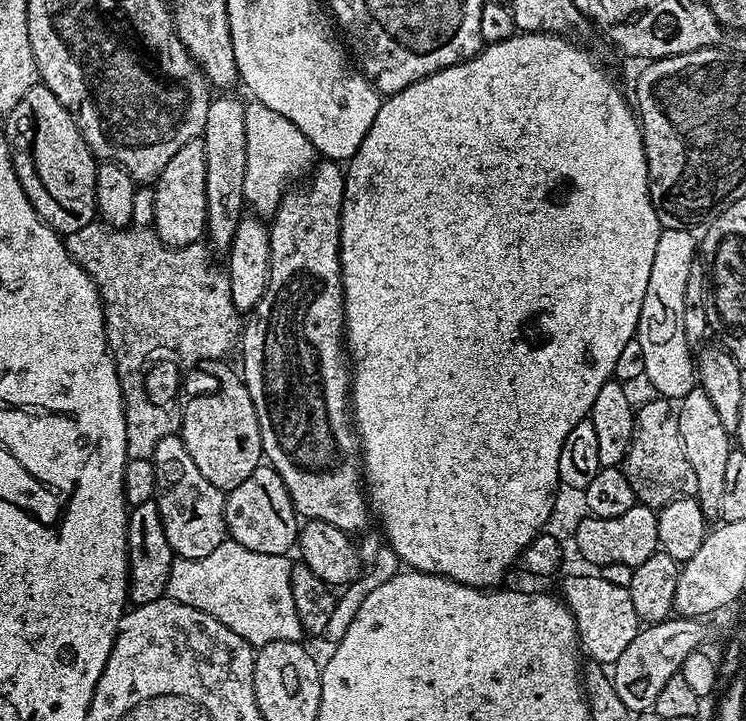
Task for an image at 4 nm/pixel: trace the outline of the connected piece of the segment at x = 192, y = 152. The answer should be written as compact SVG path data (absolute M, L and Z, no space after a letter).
M203 139L186 142L154 181L154 227L160 241L169 248L184 248L205 235L208 226L206 198L206 150Z

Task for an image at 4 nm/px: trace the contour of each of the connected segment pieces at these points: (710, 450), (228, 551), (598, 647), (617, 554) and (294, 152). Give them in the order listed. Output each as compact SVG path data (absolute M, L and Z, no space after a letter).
M699 386L679 401L676 417L682 430L682 446L686 450L686 458L690 458L690 466L694 466L694 476L698 478L696 496L705 516L715 517L720 511L722 486L726 483L726 458L730 451L729 429L722 426L722 418L718 418L714 402L710 402L708 395Z
M226 538L204 558L175 557L166 594L169 599L218 618L253 647L259 648L274 641L301 641L304 631L290 587L292 565L288 556L260 554L248 550L237 540Z
M576 574L565 578L560 592L576 620L581 647L585 647L598 660L597 663L615 665L630 643L634 642L642 626L628 589L608 582L598 574Z
M637 502L626 514L618 518L598 518L591 514L576 524L576 548L588 564L599 566L610 562L622 562L632 569L637 568L660 548L658 538L658 515L645 504Z
M255 102L246 107L246 186L244 199L252 204L261 217L271 218L276 214L276 208L284 193L288 191L293 182L299 181L317 163L316 148L290 122L278 114L278 110L270 110L270 106L262 106Z

